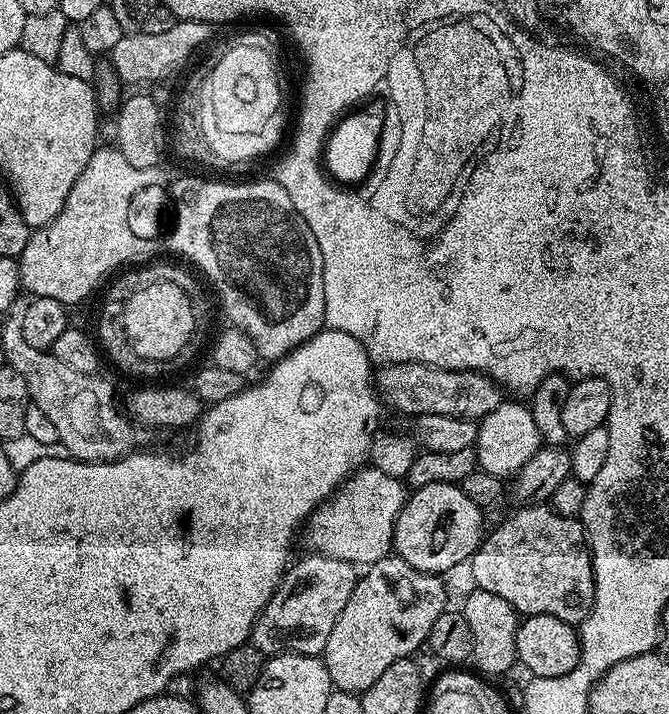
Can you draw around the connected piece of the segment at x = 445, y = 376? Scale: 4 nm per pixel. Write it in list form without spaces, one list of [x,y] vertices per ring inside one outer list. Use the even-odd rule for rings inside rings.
[[[385,364],[375,373],[374,388],[381,401],[396,412],[415,418],[426,414],[446,414],[454,418],[481,421],[502,402],[502,389],[496,381],[481,372],[452,372],[449,368],[432,368],[429,364]]]

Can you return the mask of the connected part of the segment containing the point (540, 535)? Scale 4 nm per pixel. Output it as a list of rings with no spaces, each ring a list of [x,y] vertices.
[[[529,503],[527,506],[520,506],[513,516],[508,516],[496,529],[489,531],[484,537],[484,541],[480,543],[480,549],[473,554],[470,567],[472,567],[472,584],[482,590],[490,590],[490,594],[498,594],[498,598],[506,598],[506,602],[510,602],[510,606],[515,608],[517,613],[524,616],[537,616],[538,614],[550,614],[554,618],[562,618],[562,622],[578,626],[584,619],[592,613],[594,606],[594,594],[596,593],[596,576],[592,573],[592,553],[586,544],[586,533],[583,524],[575,516],[563,516],[558,514],[547,503],[534,504]]]

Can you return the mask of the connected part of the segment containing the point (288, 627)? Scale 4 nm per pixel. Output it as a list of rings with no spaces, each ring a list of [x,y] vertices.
[[[308,554],[305,560],[291,565],[284,573],[284,579],[276,588],[276,593],[266,602],[262,614],[254,622],[250,643],[265,657],[281,656],[287,652],[303,656],[320,656],[326,646],[326,638],[330,638],[330,630],[334,630],[334,622],[338,622],[338,614],[346,610],[346,601],[354,590],[358,579],[357,569],[350,562],[342,562],[338,558],[330,558],[323,554]]]

